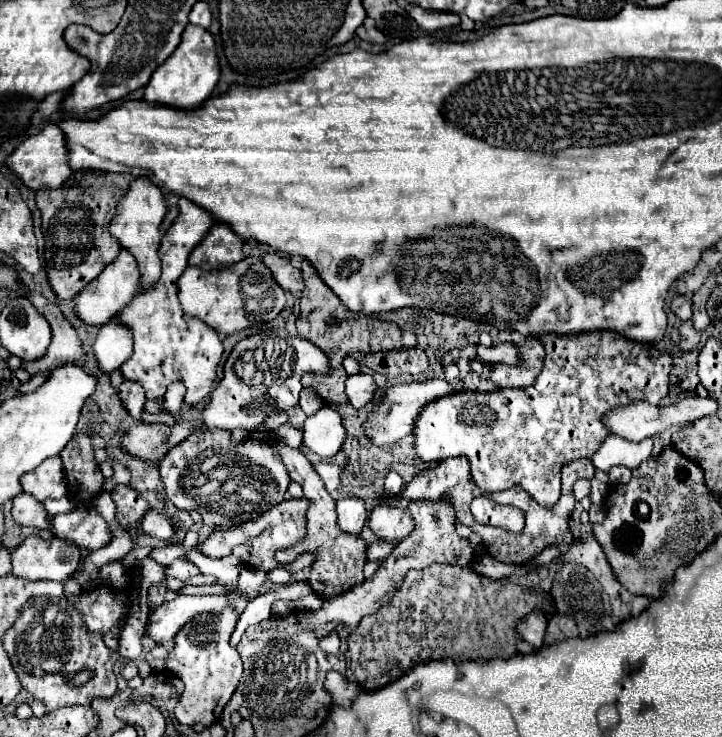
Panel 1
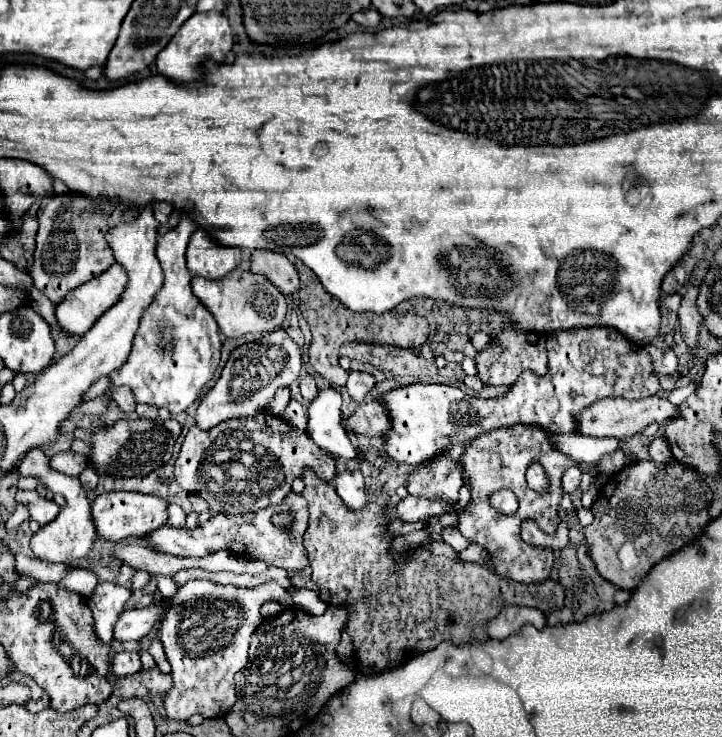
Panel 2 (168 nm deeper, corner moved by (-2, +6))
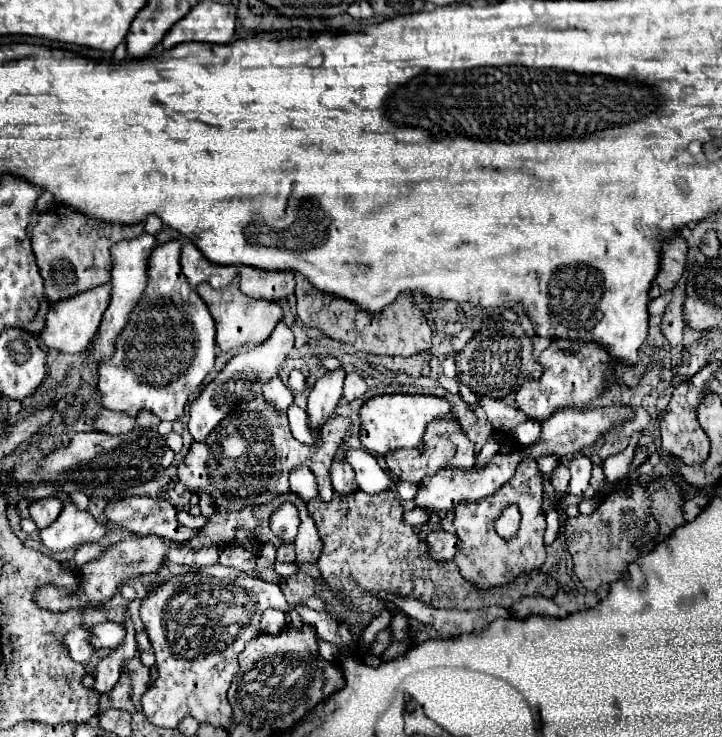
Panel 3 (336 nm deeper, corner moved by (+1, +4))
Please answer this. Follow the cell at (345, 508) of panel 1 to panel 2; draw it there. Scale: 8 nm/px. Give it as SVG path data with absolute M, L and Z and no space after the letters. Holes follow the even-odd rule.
M343 471L337 473L333 479L333 485L337 489L337 495L343 499L343 503L351 509L361 509L367 505L367 493L365 493L365 479L361 471Z

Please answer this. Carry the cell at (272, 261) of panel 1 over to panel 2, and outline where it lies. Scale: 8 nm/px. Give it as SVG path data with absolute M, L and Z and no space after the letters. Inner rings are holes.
M253 251L251 255L251 273L265 275L283 295L299 291L299 275L295 265L275 251Z

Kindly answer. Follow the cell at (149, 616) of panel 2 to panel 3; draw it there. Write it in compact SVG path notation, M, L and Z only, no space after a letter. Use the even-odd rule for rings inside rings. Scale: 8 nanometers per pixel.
M106 621L106 623L102 623L102 625L94 625L94 627L92 627L92 639L90 639L90 643L92 643L96 649L102 649L102 647L114 649L116 645L120 645L120 643L124 641L124 633L126 633L124 623Z

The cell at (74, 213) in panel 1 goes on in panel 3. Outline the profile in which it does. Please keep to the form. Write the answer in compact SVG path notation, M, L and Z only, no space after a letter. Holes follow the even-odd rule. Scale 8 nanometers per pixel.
M56 209L44 211L38 217L36 227L32 229L32 251L40 275L44 277L44 293L50 303L74 297L86 289L104 285L110 281L110 245L120 239L138 237L144 231L144 225L120 225L94 221L82 213L76 213L72 219L58 221L56 229Z

